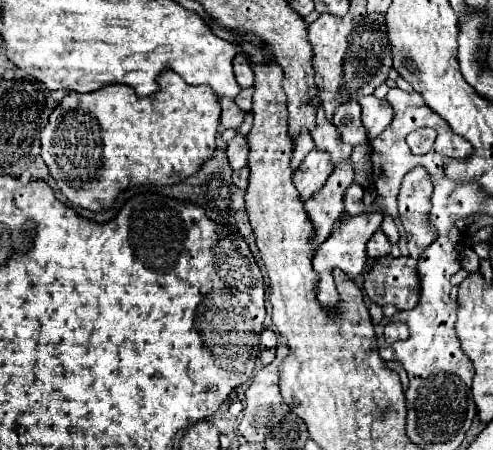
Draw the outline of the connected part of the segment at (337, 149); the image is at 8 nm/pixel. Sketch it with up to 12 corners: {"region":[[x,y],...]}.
{"region":[[316,107],[310,135],[332,155],[334,163],[348,159],[352,147],[342,143],[338,129]]}

